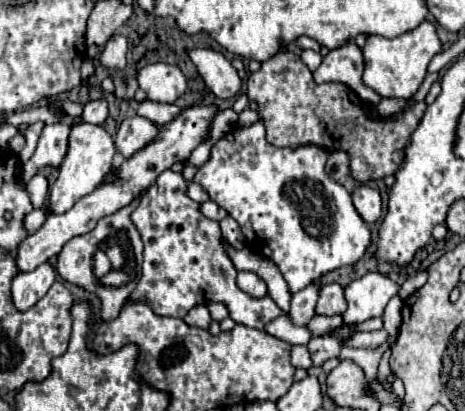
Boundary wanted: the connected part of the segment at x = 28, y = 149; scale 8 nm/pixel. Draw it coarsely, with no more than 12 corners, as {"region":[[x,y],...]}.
{"region":[[44,123],[31,124],[24,133],[26,140],[22,163],[33,156]]}

